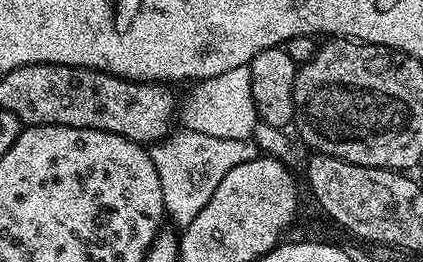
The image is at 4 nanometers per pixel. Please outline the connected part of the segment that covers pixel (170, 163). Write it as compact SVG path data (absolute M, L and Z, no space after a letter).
M185 128L176 132L169 132L163 141L155 142L150 152L162 183L164 212L173 226L183 227L194 223L194 215L210 203L210 195L214 195L218 183L222 183L228 172L238 167L238 163L246 163L258 156L258 149L252 139L214 139L214 135L198 135L198 131Z

